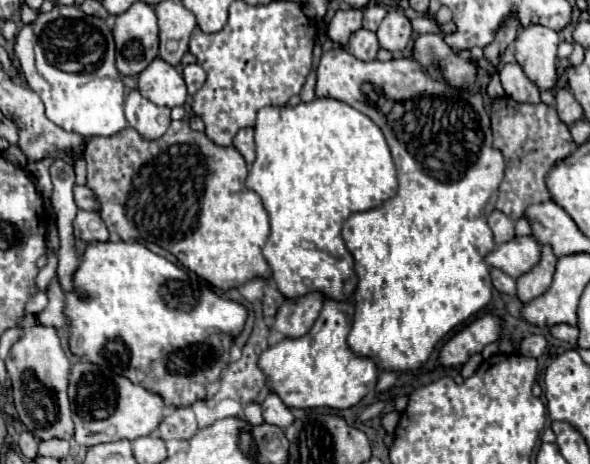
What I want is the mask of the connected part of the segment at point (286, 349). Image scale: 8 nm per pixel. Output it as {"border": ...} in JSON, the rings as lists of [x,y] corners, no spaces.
{"border":[[[334,300],[324,302],[320,316],[316,318],[312,330],[306,336],[296,338],[296,340],[284,338],[276,346],[264,350],[264,354],[260,356],[260,368],[264,370],[264,374],[268,374],[270,392],[278,394],[288,408],[332,408],[332,410],[352,408],[368,394],[368,386],[370,388],[376,386],[376,378],[378,378],[376,364],[370,358],[352,354],[346,344],[346,338],[350,332],[350,322],[346,320],[348,308],[350,308],[350,302],[346,302],[346,304],[334,302]]]}

